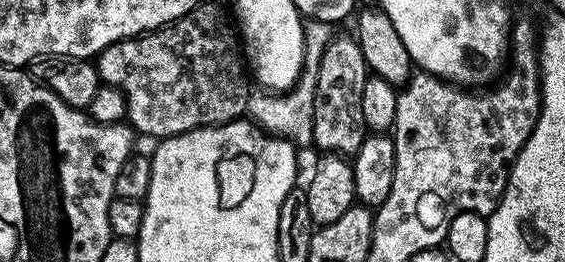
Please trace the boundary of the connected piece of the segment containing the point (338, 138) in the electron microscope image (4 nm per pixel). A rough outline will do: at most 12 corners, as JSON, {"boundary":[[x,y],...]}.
{"boundary":[[357,37],[324,48],[315,147],[353,156],[368,136]]}

